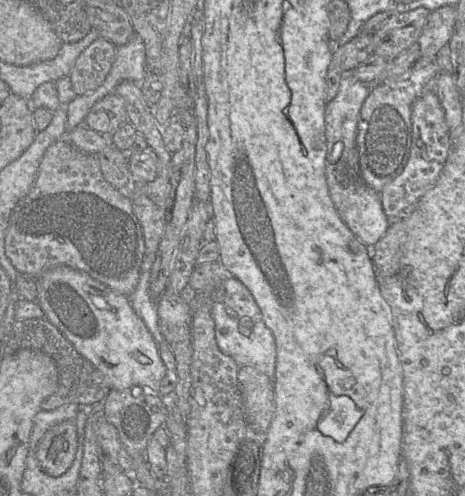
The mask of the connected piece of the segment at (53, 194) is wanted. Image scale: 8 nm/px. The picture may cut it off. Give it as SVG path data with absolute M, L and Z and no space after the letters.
M67 137L46 150L31 190L10 215L5 252L18 273L38 278L50 269L66 266L82 271L111 290L129 297L140 277L145 253L144 236L130 196L105 180L96 155L77 148Z

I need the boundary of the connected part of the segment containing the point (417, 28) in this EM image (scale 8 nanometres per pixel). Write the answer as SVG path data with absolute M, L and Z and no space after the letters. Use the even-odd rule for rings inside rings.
M420 7L404 13L392 13L383 27L374 34L373 53L387 60L396 58L418 41L430 12Z

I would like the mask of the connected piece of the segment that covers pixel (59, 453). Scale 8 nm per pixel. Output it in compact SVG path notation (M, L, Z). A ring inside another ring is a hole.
M64 421L50 427L40 438L37 459L46 474L59 477L73 464L77 448L78 434L75 421Z

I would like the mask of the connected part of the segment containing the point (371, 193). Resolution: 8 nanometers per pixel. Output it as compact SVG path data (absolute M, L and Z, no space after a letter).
M353 72L341 75L337 95L326 104L325 137L326 180L329 194L338 215L352 233L371 249L386 233L391 220L386 216L380 198L380 193L363 182L360 175L359 152L356 143L358 118L365 99L370 91L370 85L357 80Z

